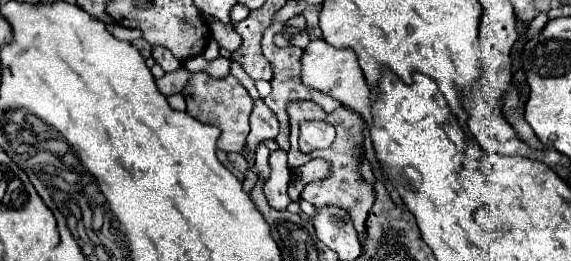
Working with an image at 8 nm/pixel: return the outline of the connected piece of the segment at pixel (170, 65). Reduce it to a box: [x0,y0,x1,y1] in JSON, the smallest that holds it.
[153,47,181,73]

